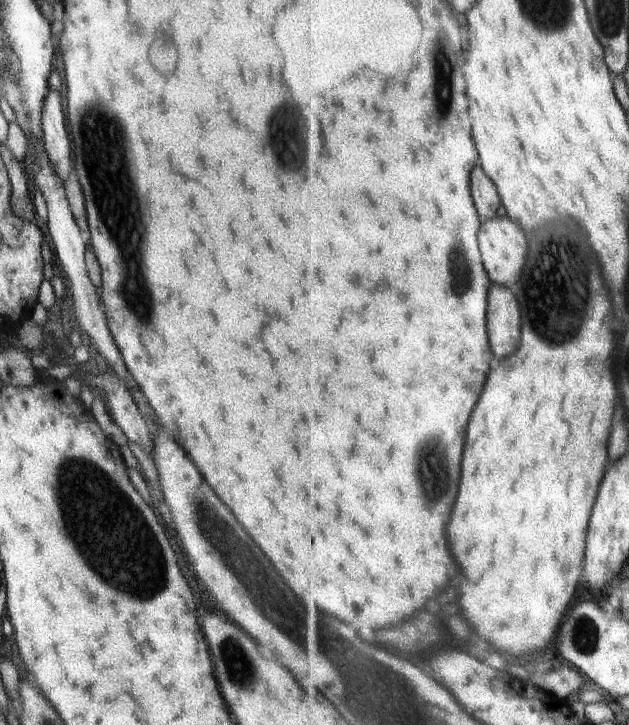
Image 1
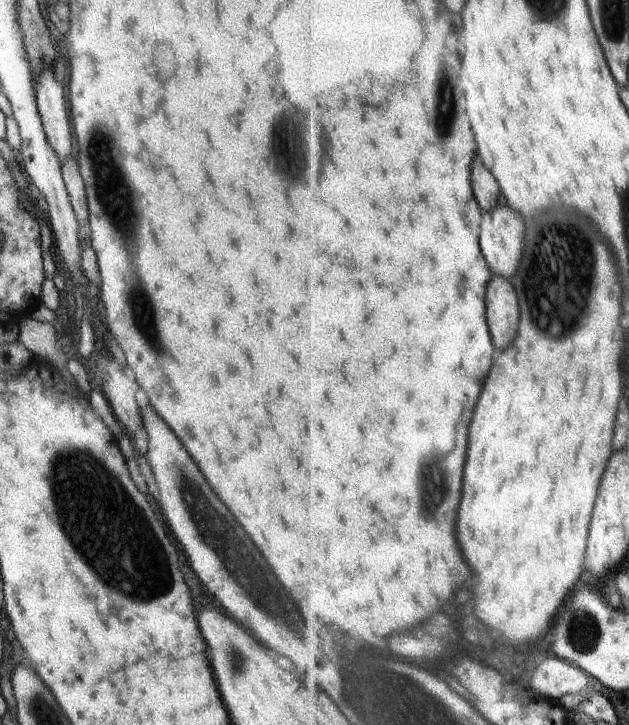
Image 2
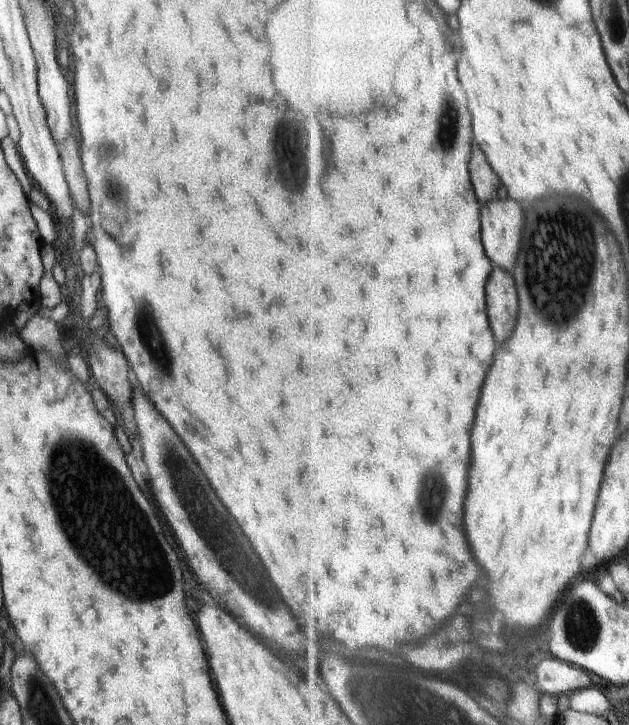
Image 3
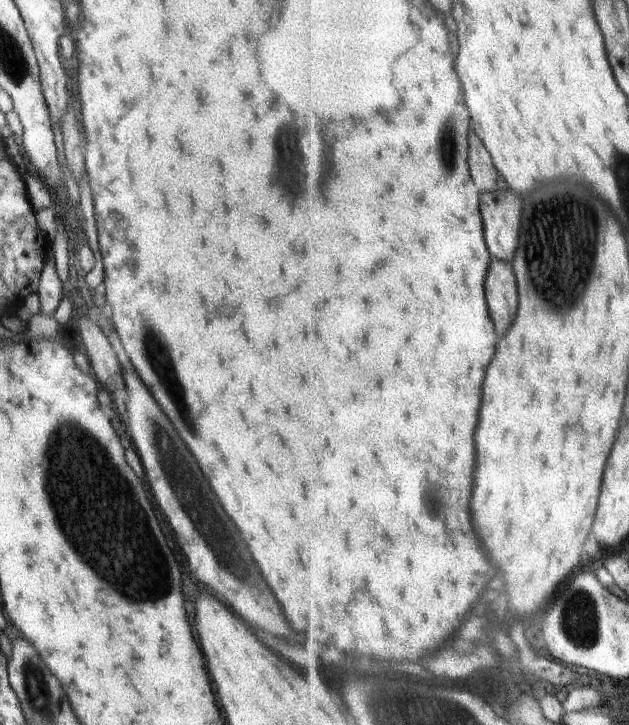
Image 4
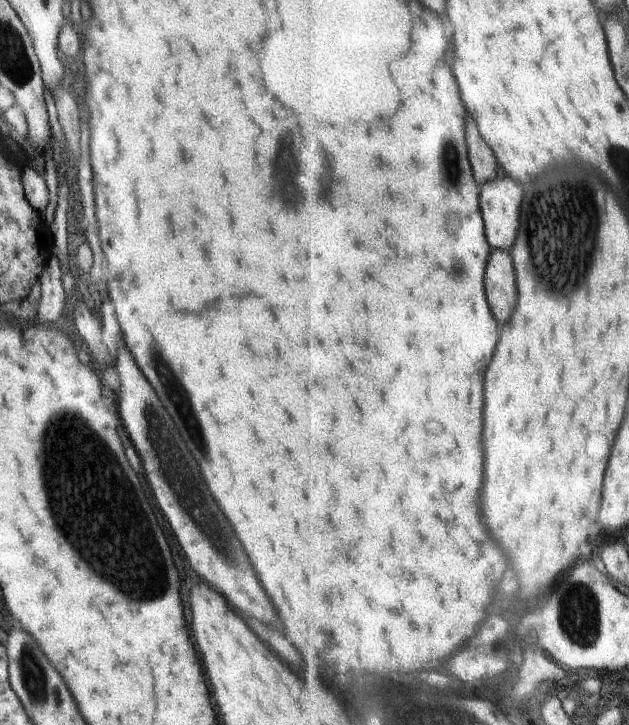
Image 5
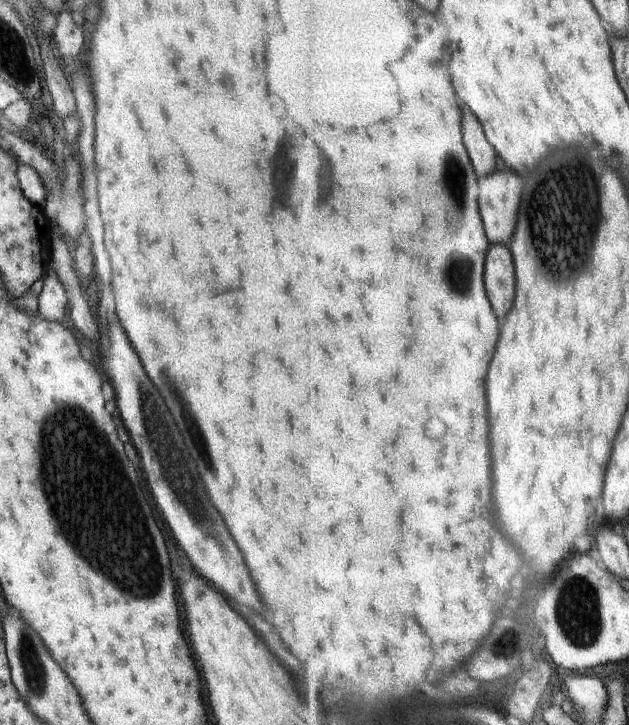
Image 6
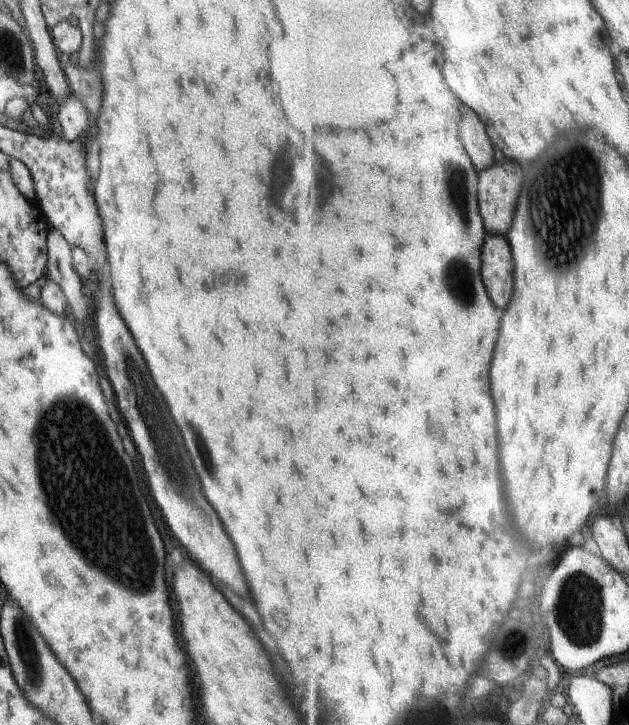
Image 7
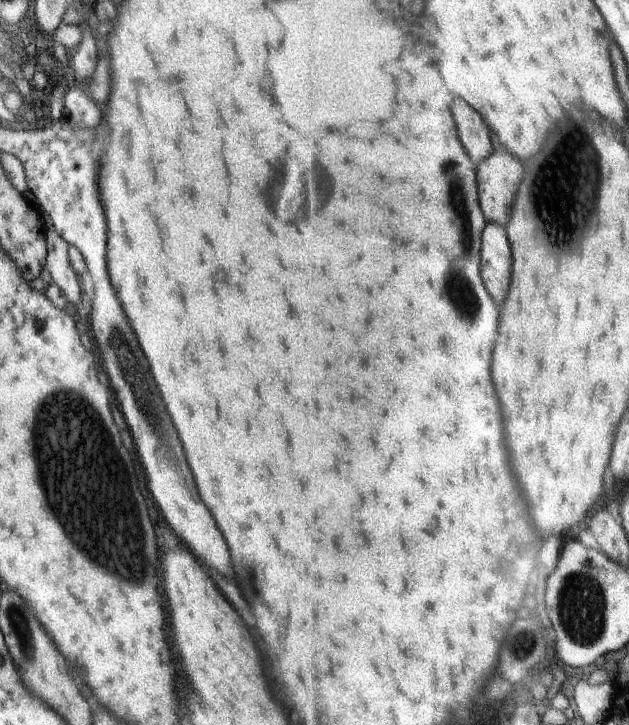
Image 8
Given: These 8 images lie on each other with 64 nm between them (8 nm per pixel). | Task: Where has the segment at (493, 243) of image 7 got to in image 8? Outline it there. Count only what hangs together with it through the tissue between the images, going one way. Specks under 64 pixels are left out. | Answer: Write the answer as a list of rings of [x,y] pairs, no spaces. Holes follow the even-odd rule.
[[[488,223],[484,231],[482,255],[484,282],[498,304],[504,304],[510,292],[514,256],[512,242],[508,238],[508,230],[500,224]]]

